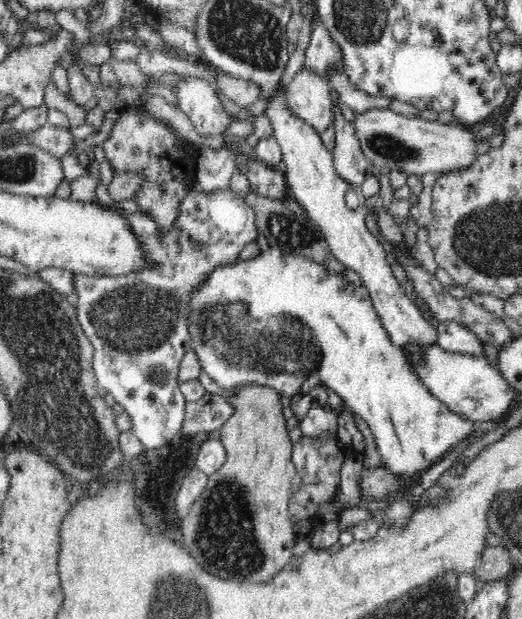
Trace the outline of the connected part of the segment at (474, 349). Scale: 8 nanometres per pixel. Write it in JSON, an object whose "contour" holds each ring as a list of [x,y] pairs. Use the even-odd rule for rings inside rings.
{"contour":[[[456,321],[440,322],[436,328],[438,331],[438,346],[448,352],[483,356],[484,343],[472,333],[470,327]]]}

